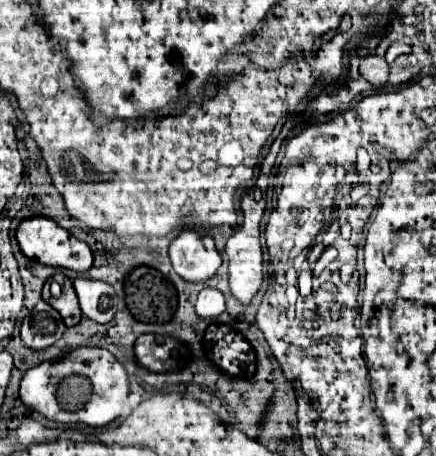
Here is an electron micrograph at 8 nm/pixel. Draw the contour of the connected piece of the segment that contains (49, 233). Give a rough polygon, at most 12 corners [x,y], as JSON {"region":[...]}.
{"region":[[46,217],[22,221],[16,239],[26,257],[86,273],[84,241]]}

